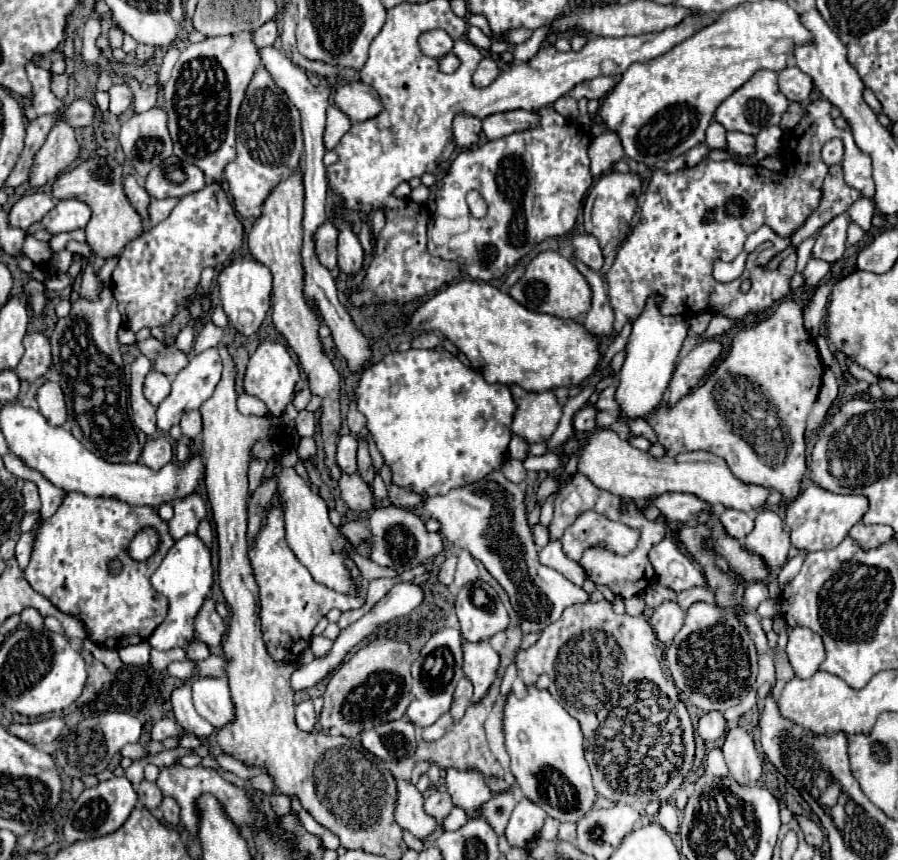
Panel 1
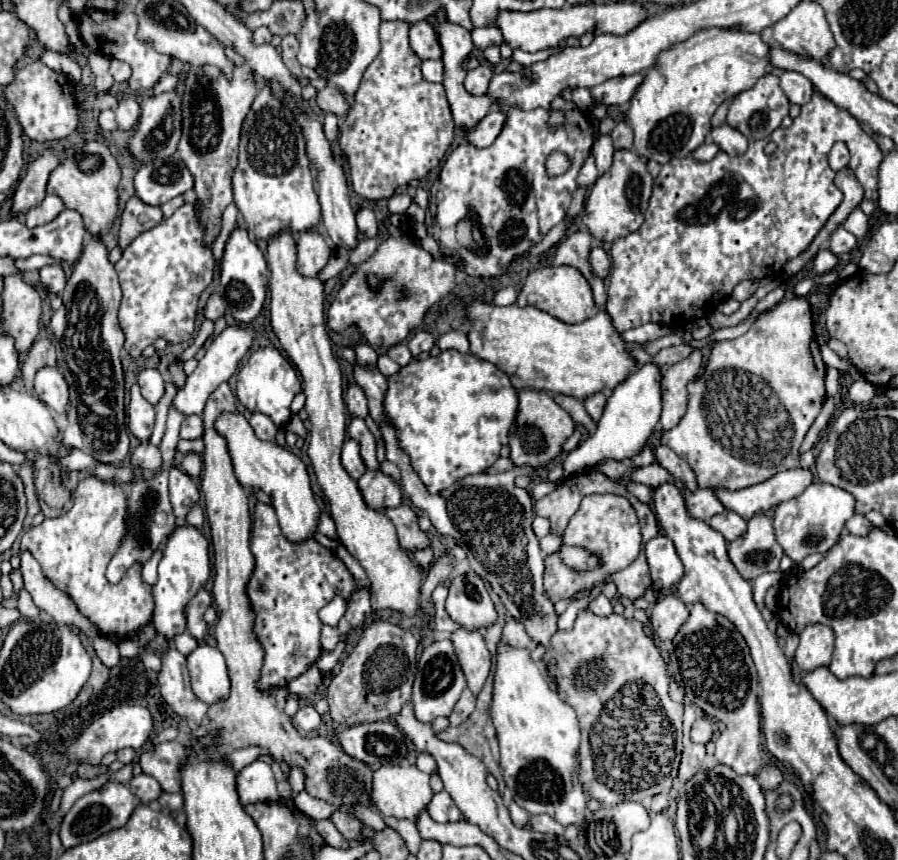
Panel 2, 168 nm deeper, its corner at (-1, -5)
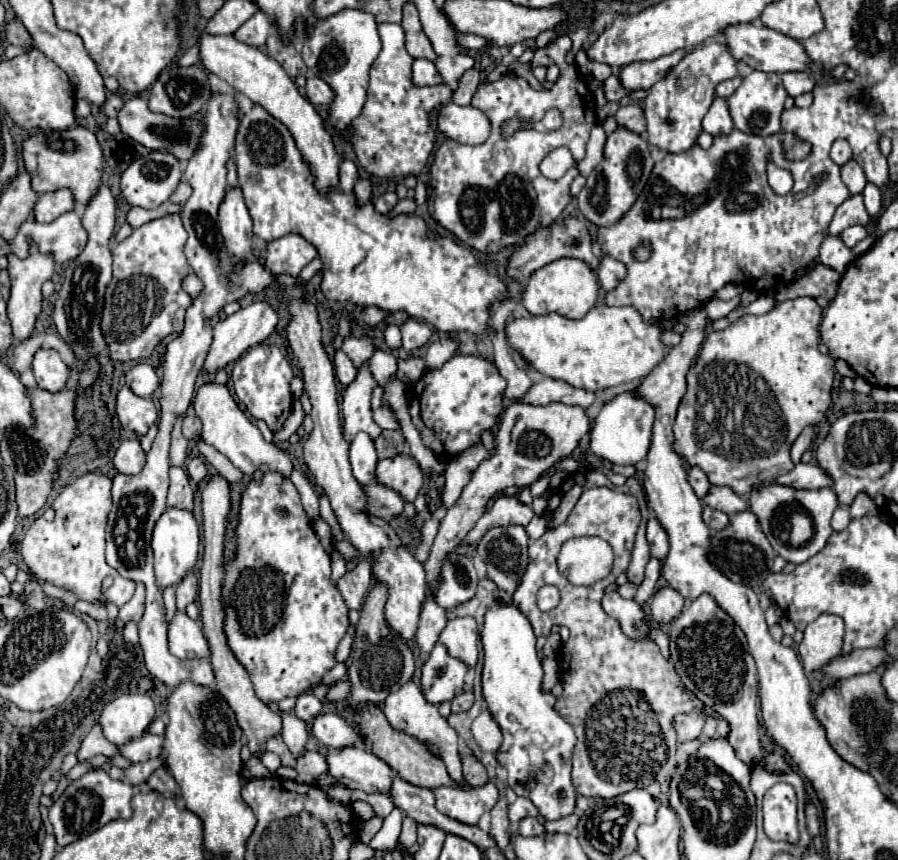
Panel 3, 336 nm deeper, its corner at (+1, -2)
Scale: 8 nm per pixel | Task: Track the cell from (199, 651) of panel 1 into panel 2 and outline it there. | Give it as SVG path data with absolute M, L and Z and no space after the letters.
M184 631L184 633L180 633L180 635L176 635L174 637L174 643L176 643L176 647L178 647L178 651L180 653L184 653L184 655L188 655L190 651L194 651L194 647L196 647L196 639L188 633L188 631Z

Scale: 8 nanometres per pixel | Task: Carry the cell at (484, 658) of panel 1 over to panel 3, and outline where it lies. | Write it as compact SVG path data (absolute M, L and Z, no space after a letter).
M470 616L448 620L440 642L448 648L450 656L456 656L466 666L474 668L478 662L478 622Z

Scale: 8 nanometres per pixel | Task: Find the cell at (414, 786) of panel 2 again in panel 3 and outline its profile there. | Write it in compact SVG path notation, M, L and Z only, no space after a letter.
M364 746L344 748L338 754L330 752L326 756L330 776L348 788L358 788L368 794L390 796L394 772L376 754L368 752Z

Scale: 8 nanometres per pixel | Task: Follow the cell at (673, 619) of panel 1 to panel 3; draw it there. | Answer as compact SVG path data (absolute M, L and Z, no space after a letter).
M662 586L648 602L650 606L650 618L654 624L668 626L682 610L684 610L684 598L670 586Z

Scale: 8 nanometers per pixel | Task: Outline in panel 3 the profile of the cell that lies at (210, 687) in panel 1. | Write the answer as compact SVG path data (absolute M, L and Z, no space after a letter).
M176 612L174 620L168 626L170 652L182 660L208 658L208 640L196 620L188 618L184 612Z

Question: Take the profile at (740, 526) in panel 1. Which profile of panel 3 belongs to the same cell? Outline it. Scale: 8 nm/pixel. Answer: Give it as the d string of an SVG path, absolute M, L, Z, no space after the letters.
M704 506L704 522L708 524L710 530L714 532L720 532L720 528L726 528L728 526L728 514L720 512L720 510L712 510L708 506Z

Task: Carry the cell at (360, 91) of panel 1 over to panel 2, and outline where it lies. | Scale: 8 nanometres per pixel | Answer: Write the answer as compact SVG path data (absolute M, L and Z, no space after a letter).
M326 85L322 91L316 93L316 103L322 111L334 113L334 115L346 115L348 103L340 89L334 89L334 85Z

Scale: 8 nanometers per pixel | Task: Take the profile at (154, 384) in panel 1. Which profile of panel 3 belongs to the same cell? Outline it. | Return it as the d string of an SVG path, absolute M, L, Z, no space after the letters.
M142 362L142 364L136 364L134 368L130 368L126 372L126 384L132 388L134 394L138 394L142 398L148 398L158 390L160 376L158 376L154 366Z

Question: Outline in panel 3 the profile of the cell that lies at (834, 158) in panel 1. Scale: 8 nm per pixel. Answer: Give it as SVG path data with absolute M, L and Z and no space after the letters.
M836 140L834 144L832 144L832 150L830 150L830 158L838 164L838 166L842 166L842 164L846 164L850 158L852 158L852 150L850 150L850 144L846 142L846 140Z

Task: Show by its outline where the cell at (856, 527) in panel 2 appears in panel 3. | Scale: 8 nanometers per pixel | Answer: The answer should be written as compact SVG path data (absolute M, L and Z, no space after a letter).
M858 494L856 500L850 504L850 518L862 518L862 516L878 516L880 510L878 506L872 502L870 496L866 494Z

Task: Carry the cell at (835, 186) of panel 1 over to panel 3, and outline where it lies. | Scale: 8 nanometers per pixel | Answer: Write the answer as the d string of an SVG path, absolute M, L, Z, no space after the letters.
M848 160L848 162L842 166L842 182L848 186L850 196L862 194L864 186L866 186L866 176L864 176L864 172L862 172L862 168L858 166L856 160Z

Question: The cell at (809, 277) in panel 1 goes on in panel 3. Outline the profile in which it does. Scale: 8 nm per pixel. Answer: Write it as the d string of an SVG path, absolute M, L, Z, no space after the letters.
M828 236L820 246L820 264L844 274L848 264L854 260L854 254L850 248L844 246L844 242L838 236Z

